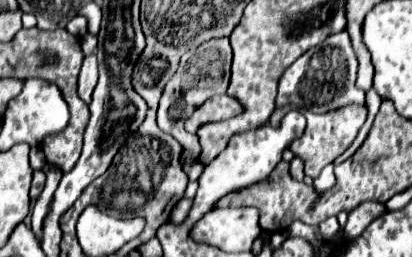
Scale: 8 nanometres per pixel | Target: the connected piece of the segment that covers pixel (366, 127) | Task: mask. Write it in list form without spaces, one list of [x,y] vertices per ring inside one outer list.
[[[371,87],[371,89],[366,92],[366,106],[368,108],[367,119],[362,126],[362,129],[360,129],[360,133],[358,133],[356,141],[350,145],[350,149],[348,149],[348,151],[344,151],[344,153],[342,153],[342,155],[340,155],[340,157],[333,162],[334,165],[338,165],[342,163],[342,161],[346,161],[346,159],[350,158],[350,155],[354,155],[354,153],[356,153],[356,149],[358,149],[362,143],[364,143],[364,139],[366,139],[367,135],[369,134],[374,119],[379,111],[381,102],[382,101],[379,95],[376,93],[374,87]]]

